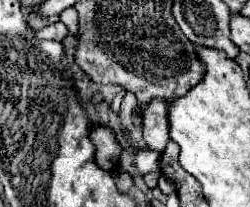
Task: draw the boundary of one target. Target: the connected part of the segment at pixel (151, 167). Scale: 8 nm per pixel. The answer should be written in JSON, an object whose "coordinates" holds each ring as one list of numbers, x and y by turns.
{"coordinates":[[130,146,130,152,134,154,134,162,136,162,136,166,138,166,138,170,140,170,142,174,146,174,146,172,160,172,160,168,158,168,160,152,152,152,152,150,148,150,148,148,144,148,144,150,134,150,132,146]]}

